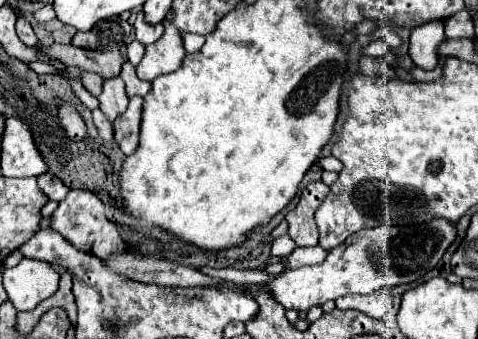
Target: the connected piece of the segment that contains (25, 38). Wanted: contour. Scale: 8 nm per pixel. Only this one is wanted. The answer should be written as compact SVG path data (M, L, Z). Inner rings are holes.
M18 17L18 21L16 21L16 33L18 33L20 41L26 47L34 47L36 35L34 35L34 29L32 29L32 25L30 25L30 21L26 17Z

